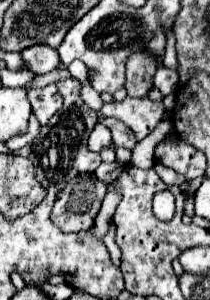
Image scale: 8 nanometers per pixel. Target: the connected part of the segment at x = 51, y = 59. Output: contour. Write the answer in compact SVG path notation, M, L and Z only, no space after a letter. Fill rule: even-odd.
M43 44L25 48L25 50L21 52L21 56L25 58L25 62L29 64L29 68L31 68L35 74L47 74L47 72L59 68L59 64L61 64L57 50L53 50L53 48L49 48L49 46L43 46Z

